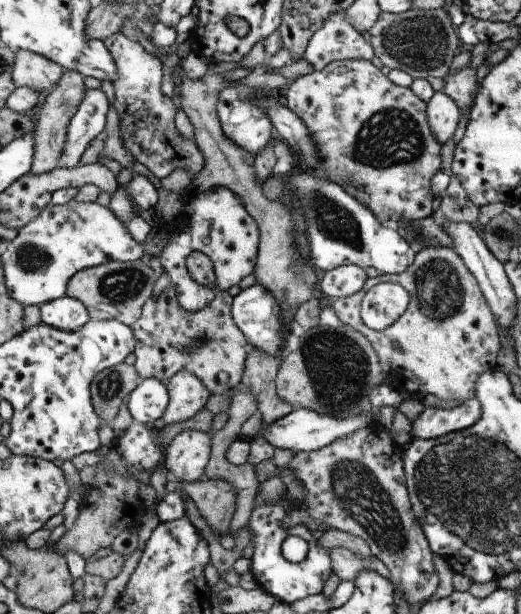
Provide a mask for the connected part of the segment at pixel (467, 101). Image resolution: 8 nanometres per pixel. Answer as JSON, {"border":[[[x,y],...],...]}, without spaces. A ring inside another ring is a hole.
{"border":[[[467,65],[454,74],[446,75],[441,91],[455,102],[455,105],[461,110],[461,114],[468,115],[479,91],[478,80],[477,69]]]}

